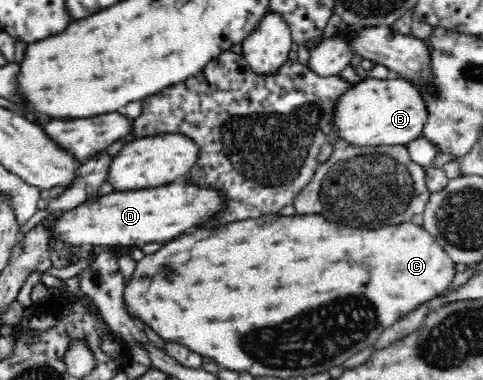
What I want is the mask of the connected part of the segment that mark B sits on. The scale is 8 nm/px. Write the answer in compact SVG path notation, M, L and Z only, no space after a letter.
M398 75L387 79L364 78L339 96L333 121L339 138L355 146L395 146L413 142L423 134L429 118L421 91Z

